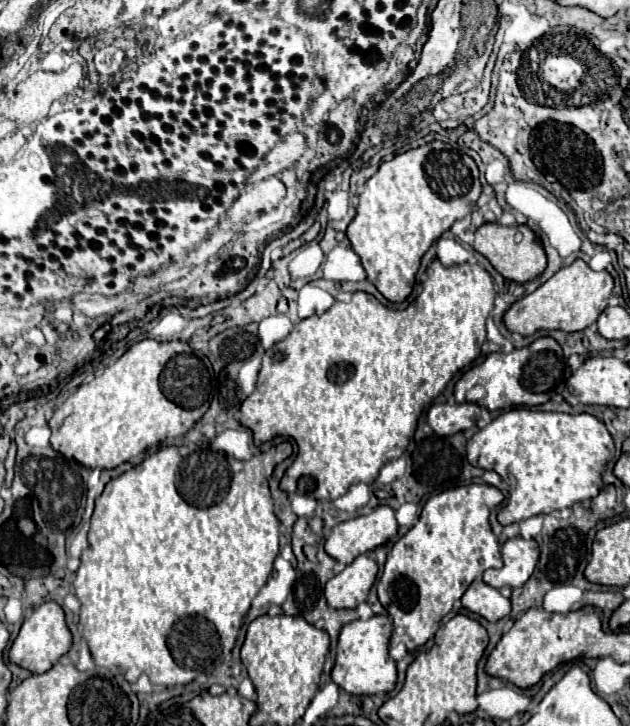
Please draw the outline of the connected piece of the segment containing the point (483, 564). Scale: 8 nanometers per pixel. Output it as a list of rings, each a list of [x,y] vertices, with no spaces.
[[[468,484],[440,492],[424,504],[418,522],[390,550],[378,580],[378,600],[394,622],[392,646],[398,642],[408,650],[424,646],[466,588],[488,568],[502,566],[500,544],[488,524],[492,508],[502,500],[494,486]]]

